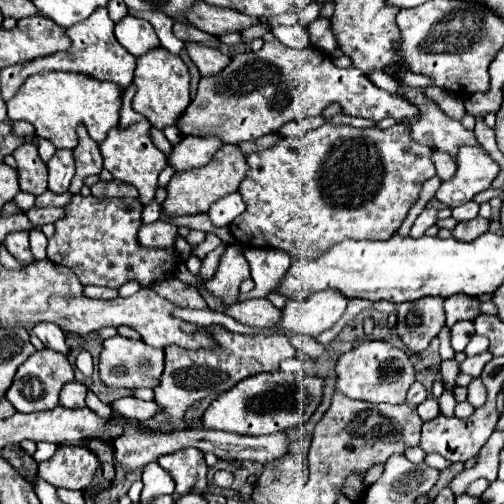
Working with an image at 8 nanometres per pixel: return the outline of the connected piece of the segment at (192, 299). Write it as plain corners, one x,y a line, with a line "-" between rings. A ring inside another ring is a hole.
169,278
169,280
161,280
151,284
151,288
155,292
159,292
161,296
165,296
167,300
171,300
177,306
185,306
185,308
205,308
205,300
199,296
199,292
195,288
187,288
179,278

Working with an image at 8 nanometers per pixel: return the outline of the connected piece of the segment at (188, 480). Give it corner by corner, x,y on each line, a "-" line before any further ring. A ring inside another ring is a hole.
187,448
159,458
159,466
167,470
175,482
175,492
203,494
207,488
207,464
199,450

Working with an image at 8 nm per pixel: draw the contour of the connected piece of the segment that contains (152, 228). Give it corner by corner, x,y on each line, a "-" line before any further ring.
157,220
157,222
141,226
139,242
149,248
167,248
175,242
175,234
177,234
177,226

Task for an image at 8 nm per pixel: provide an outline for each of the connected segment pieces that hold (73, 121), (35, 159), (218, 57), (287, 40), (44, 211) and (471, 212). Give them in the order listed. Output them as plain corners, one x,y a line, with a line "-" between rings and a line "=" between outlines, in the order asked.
43,72
25,80
19,92
7,102
11,120
27,120
35,126
37,136
51,140
57,148
77,146
77,124
87,124
89,136
97,142
105,140
107,132
119,124
119,108
123,106
123,88
111,82
91,80
81,72
=
21,144
13,152
13,158
17,162
21,190
31,192
35,196
45,192
47,190
47,166
39,156
37,146
35,144
=
185,42
185,50
187,50
189,58
197,64
201,76
217,74
229,64
229,56
221,54
217,48
203,46
201,42
=
295,24
295,26
277,26
271,30
279,42
283,42
289,48
309,48
309,30
=
33,206
29,208
25,213
25,216
29,218
29,222
39,228
43,224
49,224
49,222
55,222
63,216
63,208
39,208
39,206
=
467,202
467,204
453,210
453,218
457,222
463,222
463,220
469,220
469,218
475,218
477,212
479,212
479,204
477,202

